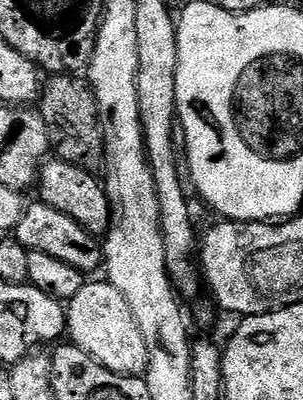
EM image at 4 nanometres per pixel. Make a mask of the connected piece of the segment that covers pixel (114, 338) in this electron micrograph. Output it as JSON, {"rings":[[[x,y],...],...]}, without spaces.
{"rings":[[[86,282],[83,290],[67,302],[65,327],[72,344],[99,362],[99,366],[120,376],[144,377],[148,372],[147,342],[143,342],[143,330],[139,330],[139,322],[135,322],[127,298],[123,298],[113,284]]]}

